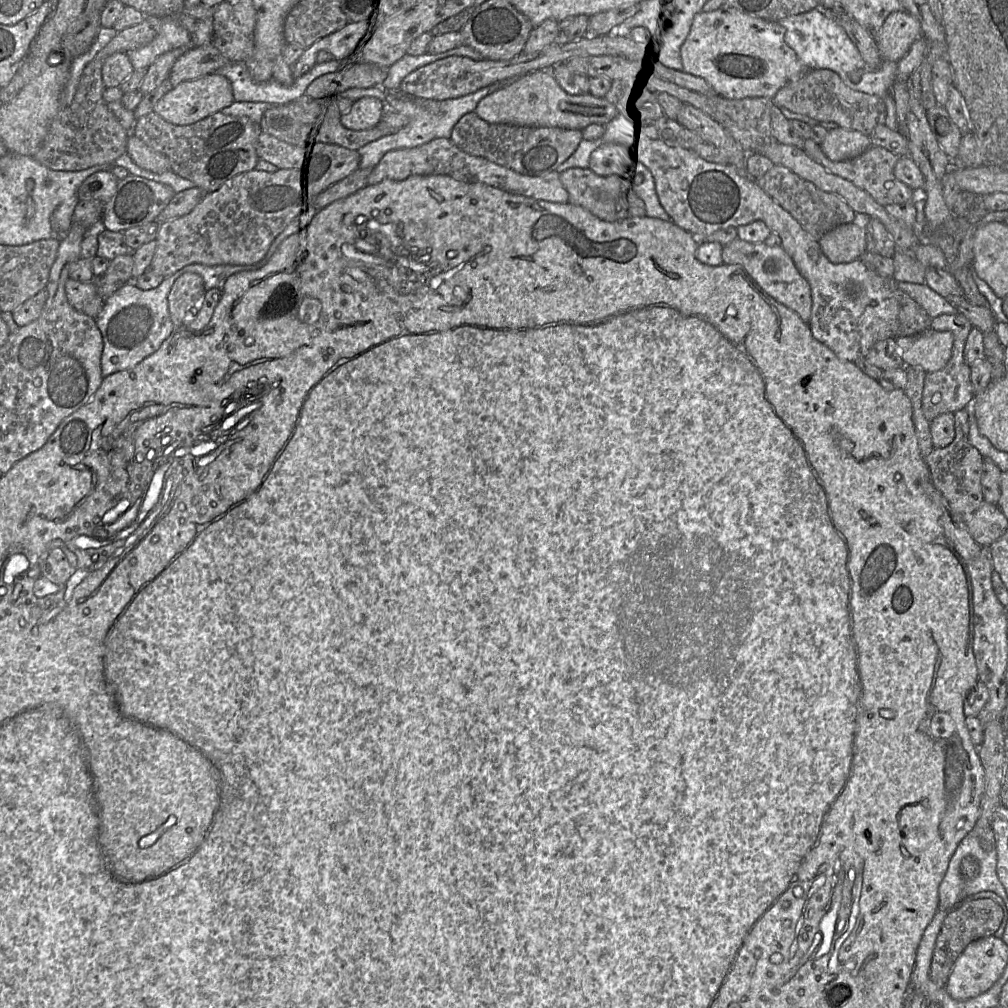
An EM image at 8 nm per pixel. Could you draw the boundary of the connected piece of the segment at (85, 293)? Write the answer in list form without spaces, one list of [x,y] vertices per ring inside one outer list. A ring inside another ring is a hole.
[[[69,278],[65,283],[65,292],[68,302],[78,312],[96,320],[103,310],[105,301],[94,282],[82,283]]]

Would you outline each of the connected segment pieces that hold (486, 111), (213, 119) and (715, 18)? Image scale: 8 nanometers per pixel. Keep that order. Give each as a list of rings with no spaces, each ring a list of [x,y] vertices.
[[[550,71],[531,72],[512,80],[508,85],[482,98],[474,113],[491,124],[553,127],[580,131],[591,124],[606,125],[615,117],[614,108],[604,98],[596,98],[591,94],[567,94]]]
[[[151,111],[136,120],[133,126],[133,134],[136,137],[141,139],[148,147],[164,154],[169,159],[171,171],[192,181],[194,187],[201,188],[206,193],[216,191],[227,180],[255,168],[259,160],[256,153],[257,139],[261,132],[260,125],[248,117],[225,115],[219,111],[188,125],[170,123]]]
[[[725,3],[712,11],[701,11],[693,21],[682,47],[683,70],[702,77],[714,93],[728,99],[765,97],[772,99],[784,86],[798,80],[808,69],[785,42],[786,29],[779,21],[745,13]]]

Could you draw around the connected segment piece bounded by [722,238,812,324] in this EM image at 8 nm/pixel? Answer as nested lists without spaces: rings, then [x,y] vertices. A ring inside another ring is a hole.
[[[737,238],[723,247],[722,257],[725,264],[743,266],[770,297],[795,312],[808,324],[812,307],[810,284],[799,273],[792,258],[781,246],[769,247],[764,243],[748,243]]]

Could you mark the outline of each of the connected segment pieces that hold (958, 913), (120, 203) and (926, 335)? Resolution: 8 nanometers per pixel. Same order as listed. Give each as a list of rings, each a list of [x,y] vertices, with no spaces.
[[[963,899],[948,911],[935,941],[929,978],[939,988],[944,988],[951,973],[951,963],[957,949],[963,943],[994,936],[1004,918],[1003,908],[990,899]]]
[[[129,174],[118,181],[115,193],[104,203],[101,220],[107,230],[114,232],[154,222],[175,194],[169,185]]]
[[[929,329],[921,334],[897,337],[905,366],[919,366],[926,373],[943,369],[952,356],[954,337],[949,331]]]

